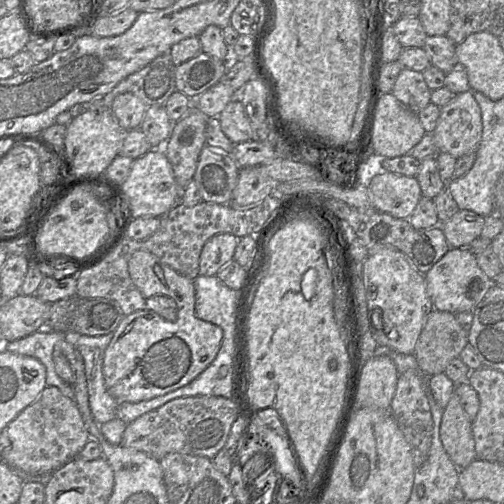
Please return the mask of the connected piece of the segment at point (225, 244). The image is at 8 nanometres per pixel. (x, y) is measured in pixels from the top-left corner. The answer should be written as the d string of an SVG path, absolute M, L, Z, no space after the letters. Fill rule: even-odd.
M219 233L209 238L200 253L199 275L214 276L229 261L238 243L238 238L230 233Z

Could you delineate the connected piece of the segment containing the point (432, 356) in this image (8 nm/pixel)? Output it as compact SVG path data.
M433 308L425 320L415 346L414 355L424 375L433 376L444 373L449 362L459 357L459 354L467 344L468 333L460 326L456 320L455 314L446 311L438 311Z

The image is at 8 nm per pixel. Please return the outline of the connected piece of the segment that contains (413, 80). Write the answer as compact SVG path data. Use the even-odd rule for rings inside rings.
M408 68L399 73L391 91L403 105L416 114L431 103L431 92L422 72Z

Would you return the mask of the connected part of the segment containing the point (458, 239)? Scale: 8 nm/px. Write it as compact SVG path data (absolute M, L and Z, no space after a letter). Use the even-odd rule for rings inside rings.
M459 210L448 221L439 224L451 248L461 248L480 237L485 217L471 210Z

